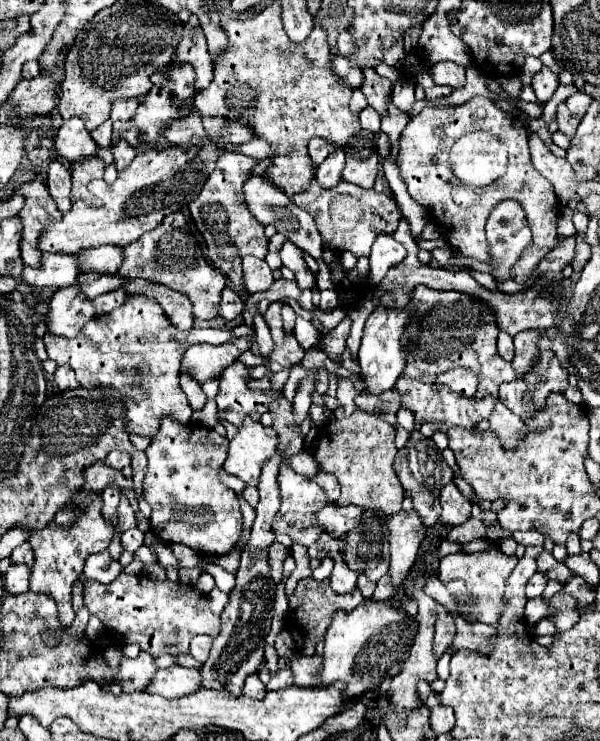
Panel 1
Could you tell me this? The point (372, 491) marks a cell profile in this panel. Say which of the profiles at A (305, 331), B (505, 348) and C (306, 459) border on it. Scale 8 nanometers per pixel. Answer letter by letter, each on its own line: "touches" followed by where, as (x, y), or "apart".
A: apart
B: apart
C: touches (315, 461)

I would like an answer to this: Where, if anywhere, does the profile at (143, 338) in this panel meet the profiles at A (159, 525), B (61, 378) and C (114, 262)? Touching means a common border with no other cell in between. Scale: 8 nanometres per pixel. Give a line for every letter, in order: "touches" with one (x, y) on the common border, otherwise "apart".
A: touches (173, 420)
B: touches (73, 372)
C: apart

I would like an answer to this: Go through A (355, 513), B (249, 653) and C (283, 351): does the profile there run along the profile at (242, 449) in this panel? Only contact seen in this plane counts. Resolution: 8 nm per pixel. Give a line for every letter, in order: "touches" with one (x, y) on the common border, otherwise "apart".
A: apart
B: touches (262, 466)
C: apart

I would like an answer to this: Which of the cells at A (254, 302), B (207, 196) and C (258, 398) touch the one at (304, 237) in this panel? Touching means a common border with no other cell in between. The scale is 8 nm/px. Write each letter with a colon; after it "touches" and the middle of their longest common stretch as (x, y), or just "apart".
A: apart
B: touches (246, 203)
C: apart

